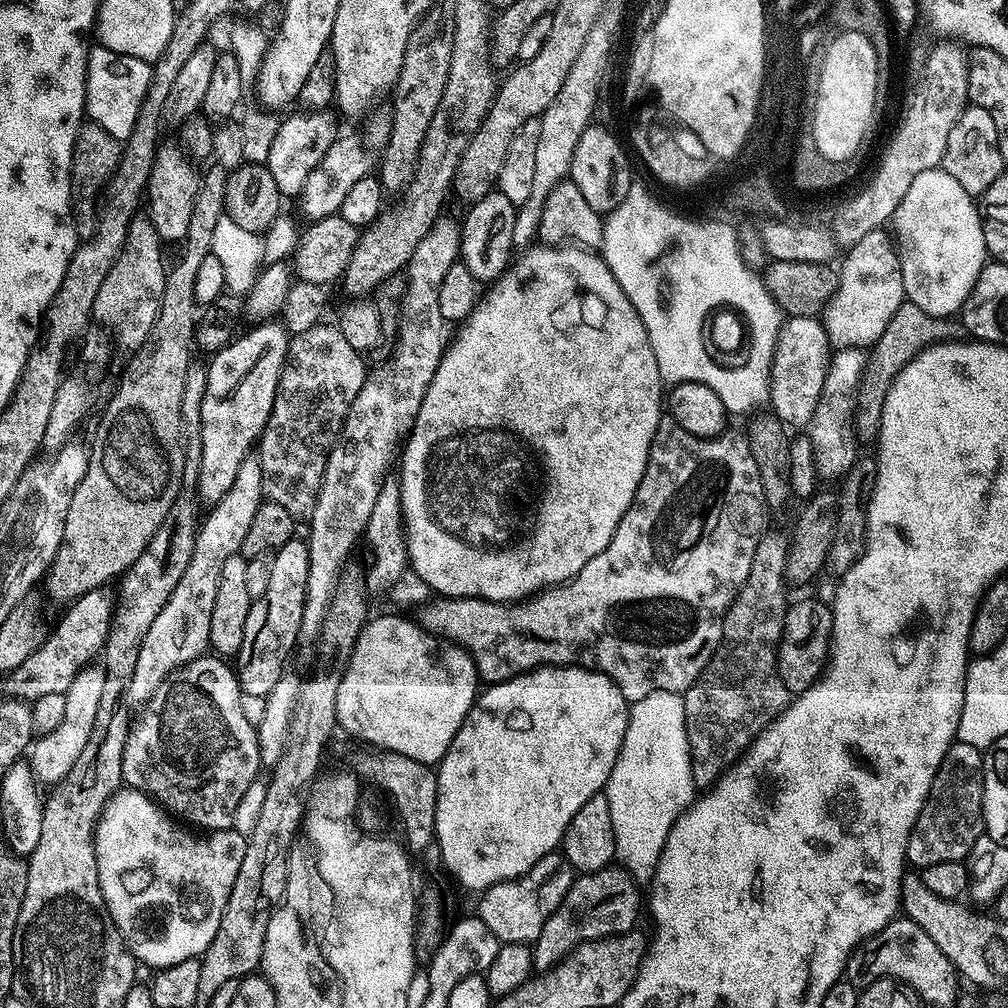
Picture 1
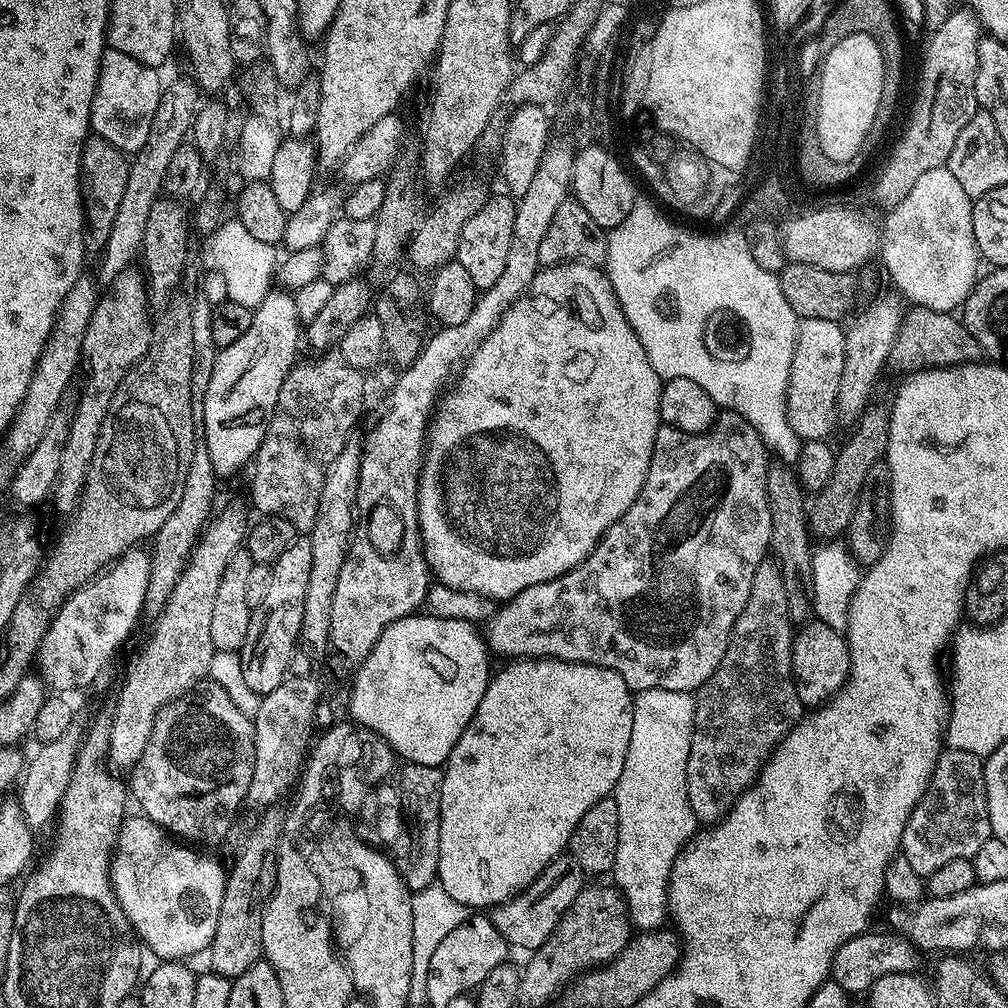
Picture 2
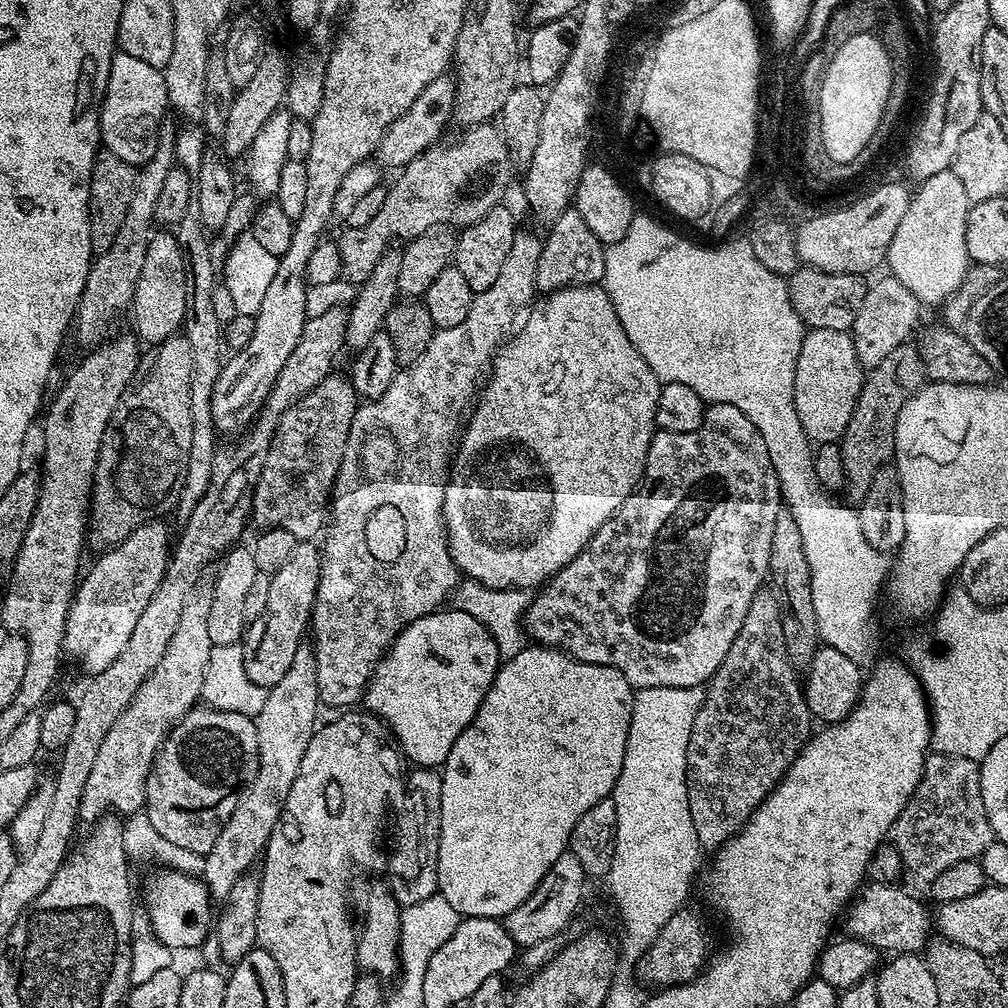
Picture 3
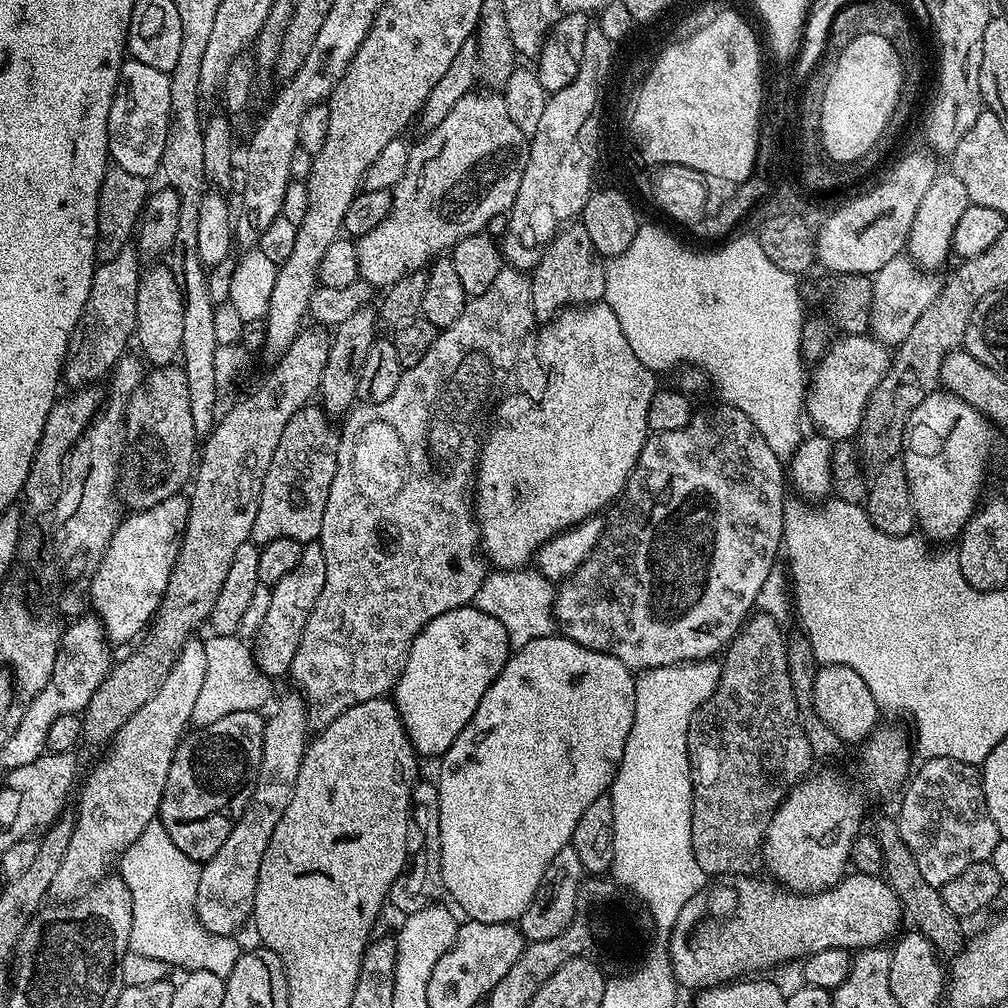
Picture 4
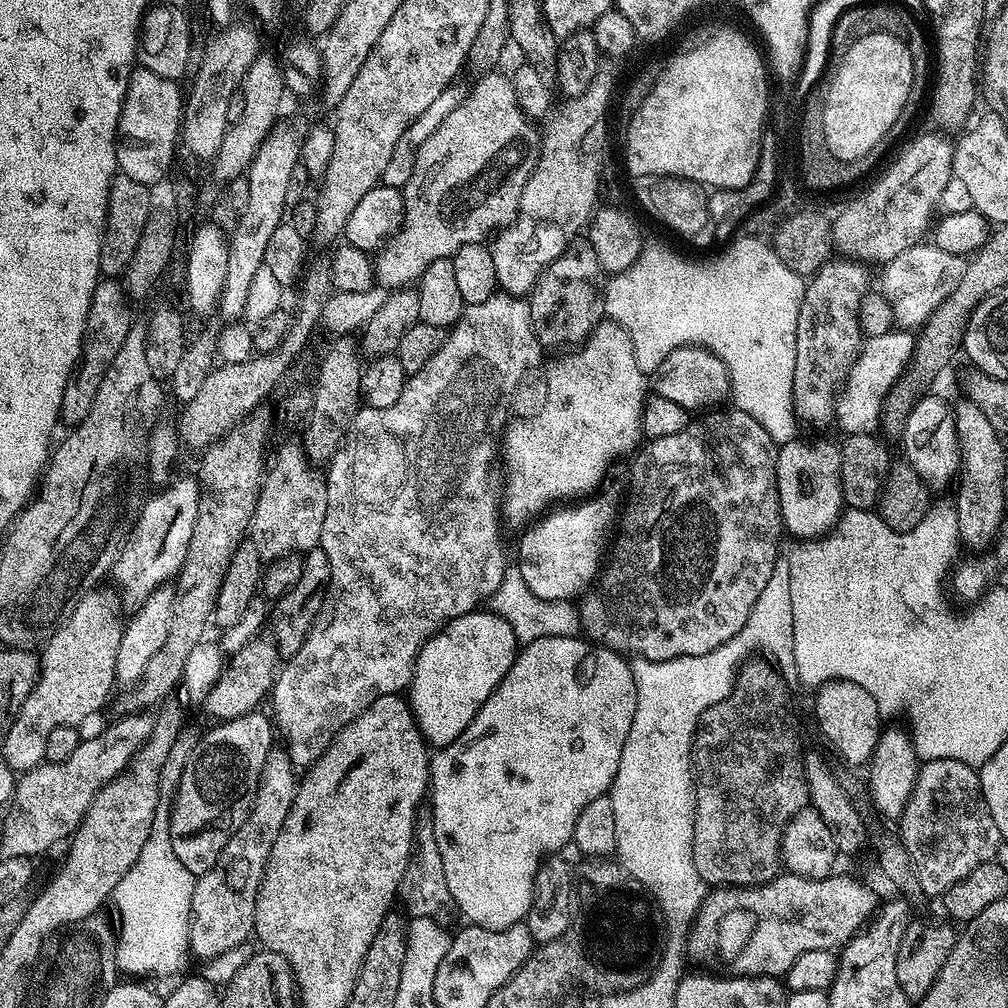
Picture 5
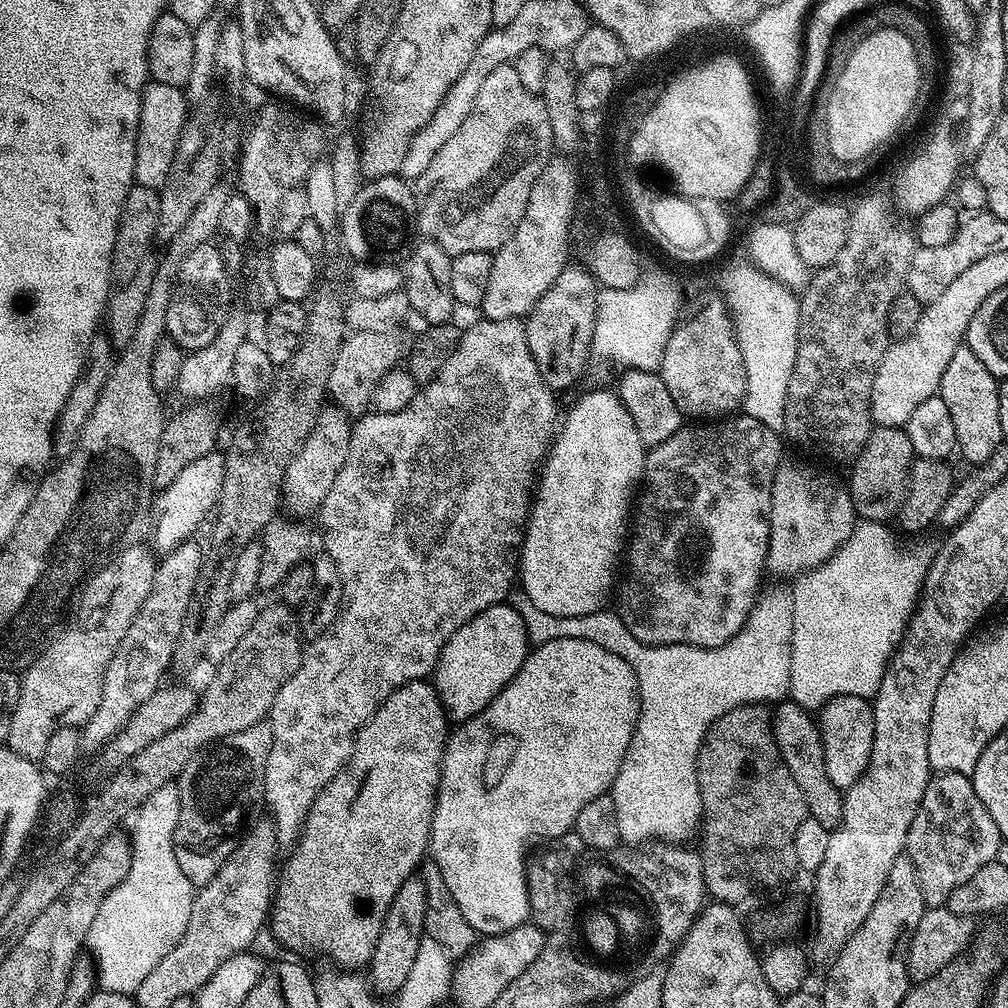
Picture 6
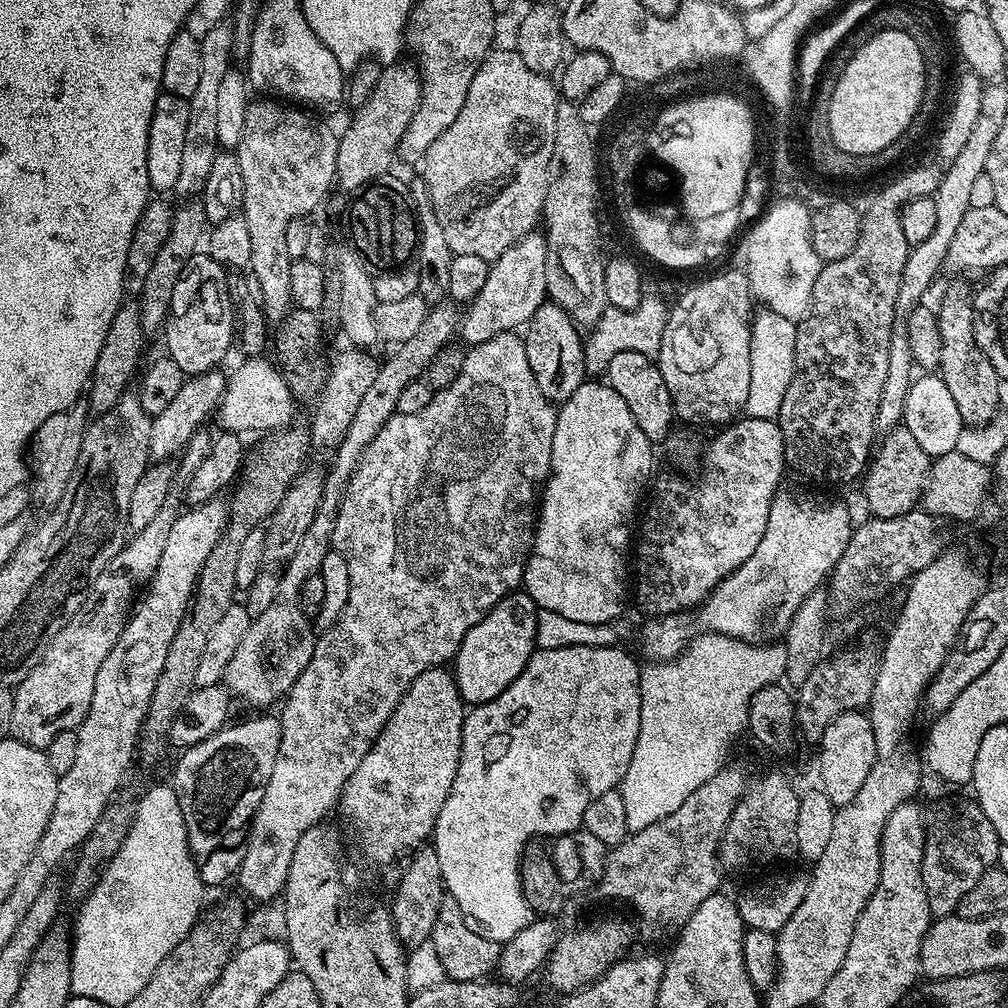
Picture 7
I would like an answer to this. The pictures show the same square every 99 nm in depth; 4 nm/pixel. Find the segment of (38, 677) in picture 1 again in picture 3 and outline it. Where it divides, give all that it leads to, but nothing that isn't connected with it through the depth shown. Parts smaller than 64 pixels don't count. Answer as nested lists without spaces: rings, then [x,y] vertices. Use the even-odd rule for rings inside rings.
[[[164,522],[143,524],[138,530],[130,533],[122,543],[109,547],[105,552],[108,552],[105,556],[97,558],[96,565],[88,572],[88,577],[84,581],[83,579],[79,581],[66,618],[63,655],[67,659],[69,656],[70,659],[77,660],[88,674],[106,670],[106,666],[110,666],[110,662],[114,662],[114,658],[122,654],[126,642],[130,642],[134,625],[138,623],[142,610],[146,610],[146,602],[154,598],[154,590],[158,590],[164,572],[168,569],[170,559],[168,528]]]

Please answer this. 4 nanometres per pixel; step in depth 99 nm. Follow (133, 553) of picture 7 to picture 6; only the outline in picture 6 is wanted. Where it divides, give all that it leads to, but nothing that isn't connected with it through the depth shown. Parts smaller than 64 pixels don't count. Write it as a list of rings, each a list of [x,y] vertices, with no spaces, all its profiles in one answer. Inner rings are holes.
[[[137,542],[122,550],[85,586],[70,623],[29,668],[23,669],[24,681],[18,687],[6,741],[7,747],[18,755],[39,762],[54,730],[62,730],[62,726],[80,728],[98,710],[106,666],[110,666],[110,658],[122,646],[130,622],[134,622],[154,586],[158,560],[151,547],[142,545]]]

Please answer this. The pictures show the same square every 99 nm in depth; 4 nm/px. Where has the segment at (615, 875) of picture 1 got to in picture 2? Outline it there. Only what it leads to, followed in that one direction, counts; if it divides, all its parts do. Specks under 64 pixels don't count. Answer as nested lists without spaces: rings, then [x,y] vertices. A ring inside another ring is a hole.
[[[589,883],[585,886],[578,898],[570,902],[570,910],[562,914],[558,926],[554,926],[554,934],[529,955],[532,957],[528,965],[523,965],[520,974],[520,1000],[523,1003],[544,1003],[581,972],[607,963],[627,946],[634,935],[628,904],[624,901],[624,893],[608,884]]]

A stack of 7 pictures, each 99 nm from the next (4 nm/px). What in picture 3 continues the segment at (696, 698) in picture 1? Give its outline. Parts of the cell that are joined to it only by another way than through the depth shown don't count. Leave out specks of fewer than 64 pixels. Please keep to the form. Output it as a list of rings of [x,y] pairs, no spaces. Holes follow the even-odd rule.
[[[761,590],[754,594],[754,602],[750,602],[750,610],[746,610],[746,622],[742,622],[742,630],[738,630],[738,638],[734,638],[734,646],[730,646],[730,651],[726,653],[726,658],[722,658],[722,666],[718,666],[718,670],[712,675],[712,679],[708,681],[704,701],[694,718],[694,726],[692,727],[690,742],[686,750],[688,801],[690,802],[690,818],[694,822],[694,834],[698,834],[698,842],[701,849],[704,850],[721,848],[726,841],[735,836],[747,824],[757,806],[780,784],[780,779],[787,774],[788,767],[795,762],[796,757],[799,756],[800,751],[808,743],[814,732],[814,727],[812,728],[812,724],[814,725],[812,711],[806,706],[804,689],[798,679],[798,672],[792,667],[791,660],[787,656],[786,643],[782,634],[781,601],[778,599],[777,593],[772,592]]]

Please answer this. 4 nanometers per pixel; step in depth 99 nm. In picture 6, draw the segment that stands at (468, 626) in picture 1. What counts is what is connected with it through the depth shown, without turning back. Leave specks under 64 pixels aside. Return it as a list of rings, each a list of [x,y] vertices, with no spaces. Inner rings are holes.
[[[736,414],[731,418],[720,418],[715,422],[692,422],[689,424],[692,424],[689,428],[688,425],[682,426],[674,434],[674,438],[666,438],[666,442],[662,442],[657,448],[653,448],[647,453],[644,462],[643,488],[638,496],[638,507],[634,512],[634,523],[630,528],[630,539],[626,544],[628,581],[624,584],[624,605],[619,605],[618,611],[620,617],[628,623],[630,634],[634,634],[634,638],[638,638],[644,644],[689,644],[690,646],[698,646],[699,648],[713,648],[714,646],[722,646],[726,642],[730,642],[730,638],[734,638],[734,634],[738,634],[744,629],[744,623],[748,621],[748,615],[752,613],[753,607],[758,599],[758,593],[756,593],[756,591],[760,588],[760,579],[766,576],[768,547],[770,546],[770,502],[772,501],[772,483],[774,482],[776,468],[782,462],[782,455],[780,456],[781,437],[774,430],[770,430],[770,426],[762,426],[762,422],[758,422],[758,418],[750,418],[747,414]]]

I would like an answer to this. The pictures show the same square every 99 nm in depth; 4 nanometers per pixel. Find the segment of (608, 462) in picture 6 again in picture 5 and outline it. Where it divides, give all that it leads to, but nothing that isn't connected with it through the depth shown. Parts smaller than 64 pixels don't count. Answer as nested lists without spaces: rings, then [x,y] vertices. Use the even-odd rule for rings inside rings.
[[[590,498],[581,499],[576,502],[581,502],[581,504],[576,504],[573,508],[553,507],[525,527],[529,528],[525,530],[524,537],[520,540],[518,567],[522,578],[526,578],[526,586],[530,586],[530,590],[538,598],[575,601],[577,598],[583,597],[593,587],[594,581],[601,571],[602,561],[609,551],[610,541],[614,536],[614,516],[612,520],[612,508],[606,501],[586,499]]]

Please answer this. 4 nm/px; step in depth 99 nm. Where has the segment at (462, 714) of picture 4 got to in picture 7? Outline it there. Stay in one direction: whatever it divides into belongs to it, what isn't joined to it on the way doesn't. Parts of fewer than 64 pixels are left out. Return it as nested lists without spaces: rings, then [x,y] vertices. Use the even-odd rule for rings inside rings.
[[[510,592],[488,611],[478,626],[468,631],[466,638],[462,638],[462,646],[457,650],[454,661],[454,675],[465,705],[485,704],[498,698],[498,694],[502,694],[502,690],[506,690],[506,686],[522,674],[526,662],[537,649],[537,611],[535,602],[527,592]]]

